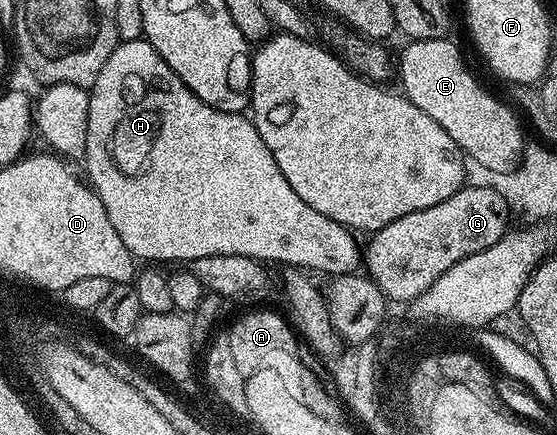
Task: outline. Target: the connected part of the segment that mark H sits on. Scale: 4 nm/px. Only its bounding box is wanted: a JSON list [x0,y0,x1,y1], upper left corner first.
[85,39,361,275]

